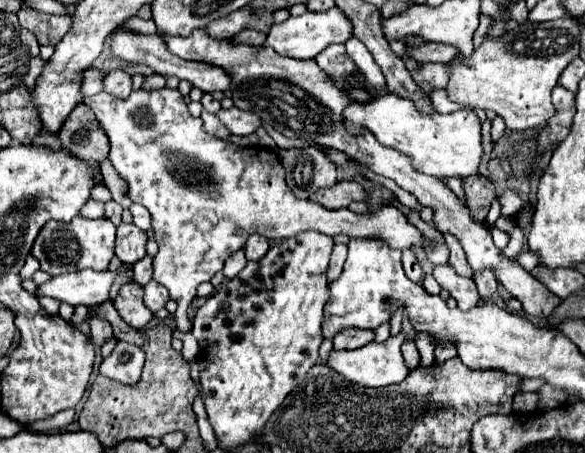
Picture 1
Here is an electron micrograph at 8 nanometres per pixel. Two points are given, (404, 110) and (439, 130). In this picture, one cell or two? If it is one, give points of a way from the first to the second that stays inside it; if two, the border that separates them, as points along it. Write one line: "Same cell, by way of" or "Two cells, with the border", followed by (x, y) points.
Same cell, by way of (427, 139), (439, 142)

